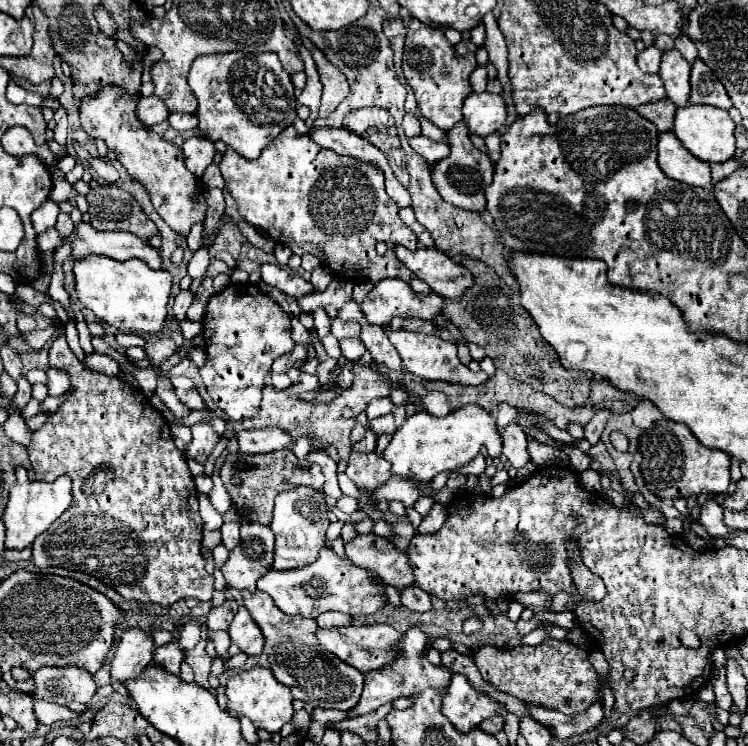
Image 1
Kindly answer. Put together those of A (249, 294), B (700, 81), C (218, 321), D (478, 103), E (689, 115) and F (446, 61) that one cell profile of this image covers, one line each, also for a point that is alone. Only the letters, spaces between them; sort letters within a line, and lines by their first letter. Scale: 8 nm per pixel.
A C
B
D
E
F

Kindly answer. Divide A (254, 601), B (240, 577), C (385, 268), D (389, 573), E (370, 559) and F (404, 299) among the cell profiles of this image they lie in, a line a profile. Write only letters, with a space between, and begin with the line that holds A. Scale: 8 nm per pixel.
A
B
C
D E
F

